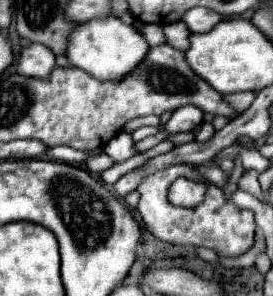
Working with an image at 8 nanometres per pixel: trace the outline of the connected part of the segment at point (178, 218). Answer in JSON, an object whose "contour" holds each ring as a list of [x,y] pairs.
{"contour":[[[172,165],[172,167],[166,167],[162,171],[146,177],[146,181],[142,181],[142,185],[138,185],[138,191],[140,191],[138,213],[142,215],[142,223],[152,231],[152,235],[156,235],[158,239],[168,241],[168,243],[208,247],[208,249],[216,251],[220,257],[244,255],[254,243],[254,231],[256,231],[254,213],[248,209],[238,209],[234,203],[226,201],[222,189],[216,185],[208,187],[206,199],[202,201],[202,205],[198,205],[194,209],[170,205],[167,199],[169,186],[181,176],[194,181],[206,182],[199,173],[194,171],[192,165]]]}

